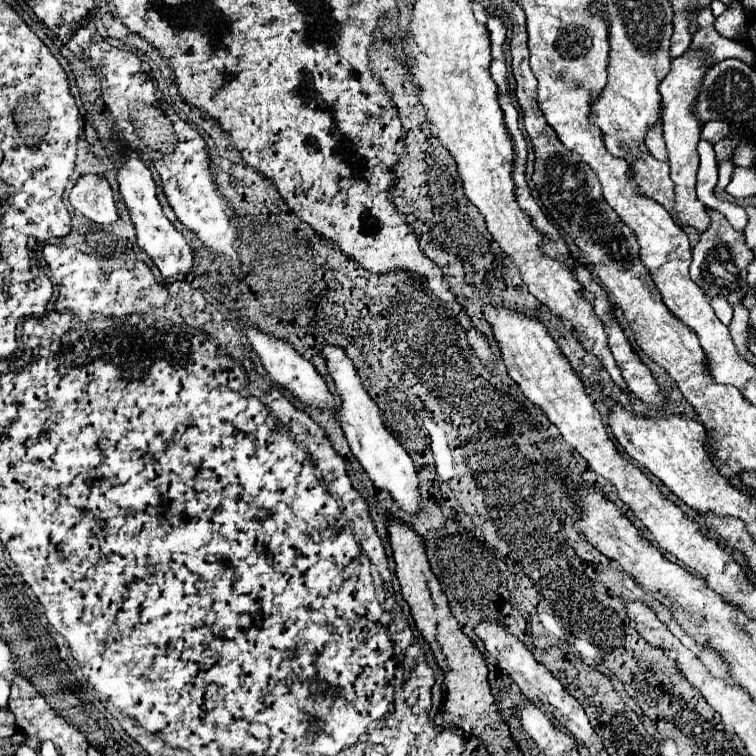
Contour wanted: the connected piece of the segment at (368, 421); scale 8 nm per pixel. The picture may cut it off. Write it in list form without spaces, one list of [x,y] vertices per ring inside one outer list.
[[[324,346],[320,352],[326,358],[328,370],[330,370],[330,374],[336,382],[336,390],[340,394],[340,406],[336,410],[336,418],[346,434],[352,454],[356,456],[356,460],[360,462],[364,472],[370,476],[370,480],[376,484],[376,488],[386,490],[402,512],[418,514],[422,494],[420,494],[420,484],[418,484],[418,472],[414,468],[412,458],[396,442],[396,438],[384,428],[382,418],[378,414],[378,406],[372,402],[368,392],[362,388],[360,376],[356,374],[356,368],[352,366],[352,362],[344,354],[344,350],[338,346]]]

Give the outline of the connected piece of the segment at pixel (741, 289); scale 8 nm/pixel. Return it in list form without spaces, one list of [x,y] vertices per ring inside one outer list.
[[[708,208],[710,226],[700,236],[698,246],[692,250],[692,264],[690,264],[690,276],[692,280],[706,290],[708,296],[724,294],[730,304],[740,302],[746,294],[746,266],[752,262],[754,254],[744,242],[744,234],[738,232],[724,214]]]

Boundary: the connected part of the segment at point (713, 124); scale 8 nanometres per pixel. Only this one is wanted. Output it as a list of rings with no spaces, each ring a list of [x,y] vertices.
[[[710,120],[710,122],[704,122],[702,132],[700,132],[700,138],[702,138],[702,140],[708,140],[710,144],[716,144],[718,140],[726,138],[728,132],[730,132],[730,126],[728,126],[726,122]]]

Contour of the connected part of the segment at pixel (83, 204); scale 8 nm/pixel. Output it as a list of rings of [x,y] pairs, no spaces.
[[[96,174],[78,178],[76,186],[70,192],[70,204],[74,210],[102,226],[110,226],[120,220],[110,184]]]

